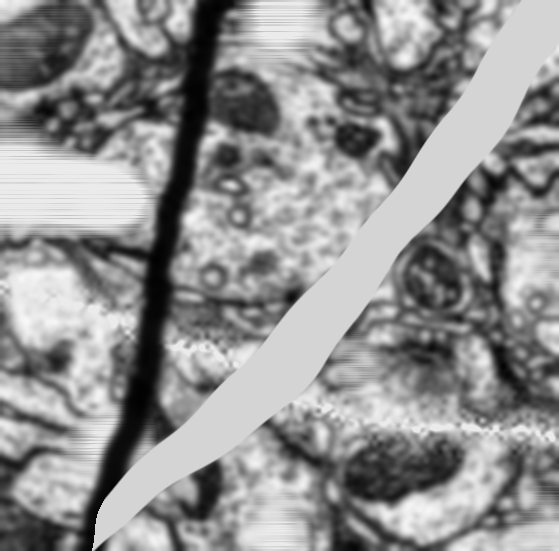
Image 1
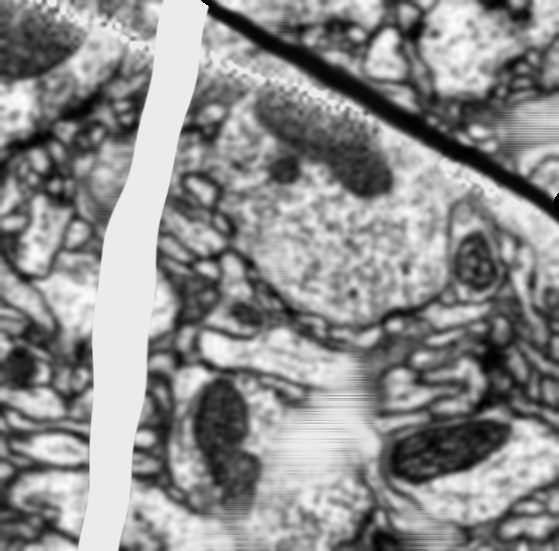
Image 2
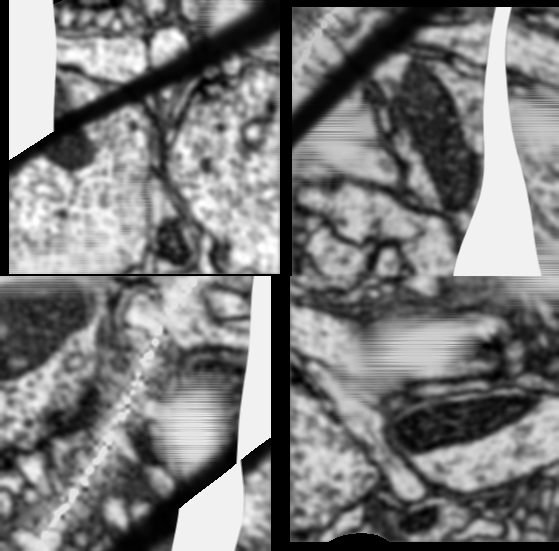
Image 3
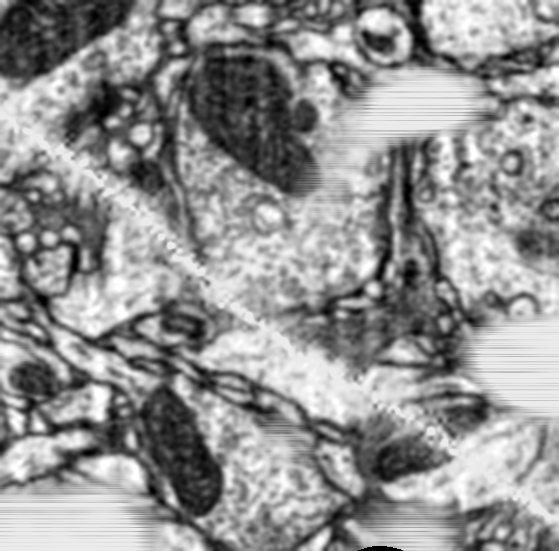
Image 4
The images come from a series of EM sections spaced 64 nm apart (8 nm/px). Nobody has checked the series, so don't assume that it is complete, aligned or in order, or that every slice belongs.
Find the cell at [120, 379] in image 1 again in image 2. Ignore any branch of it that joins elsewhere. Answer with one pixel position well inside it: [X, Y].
[82, 377]

